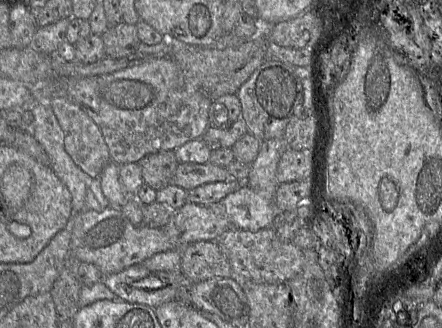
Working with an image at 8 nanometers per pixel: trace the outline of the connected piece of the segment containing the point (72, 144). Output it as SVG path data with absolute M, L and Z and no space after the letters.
M56 96L48 103L64 135L64 146L74 163L92 179L99 179L103 169L111 162L108 146L100 128L78 105L65 96Z

